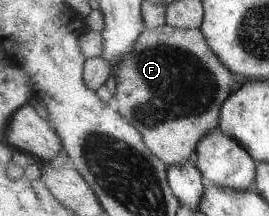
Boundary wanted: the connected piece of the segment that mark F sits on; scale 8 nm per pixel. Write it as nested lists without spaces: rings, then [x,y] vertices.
[[[169,24],[146,29],[133,50],[115,70],[115,91],[112,105],[144,137],[145,144],[168,166],[194,160],[197,144],[205,134],[220,128],[221,107],[232,95],[235,74],[229,70],[211,48],[205,33],[199,30],[181,30]]]

